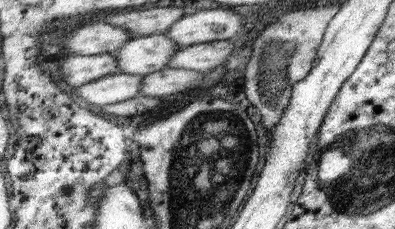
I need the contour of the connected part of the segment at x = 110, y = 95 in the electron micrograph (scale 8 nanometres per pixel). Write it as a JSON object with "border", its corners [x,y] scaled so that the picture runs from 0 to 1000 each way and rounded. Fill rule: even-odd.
{"border":[[[294,314],[190,389],[197,424],[233,459],[284,459],[349,424],[359,341],[354,328]]]}

